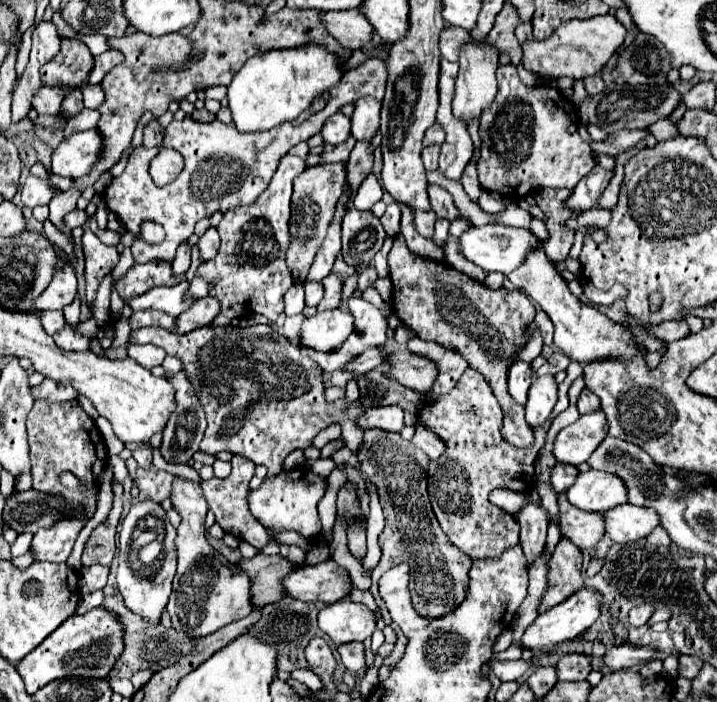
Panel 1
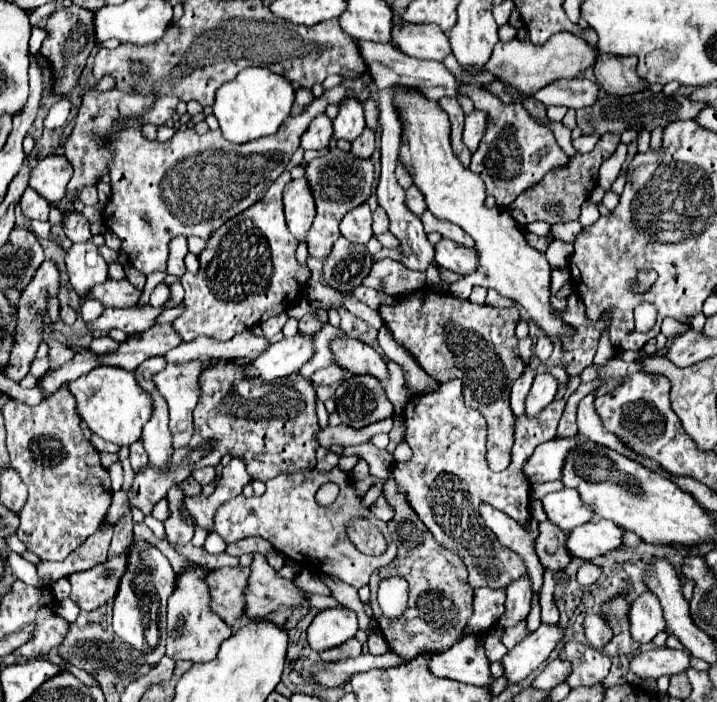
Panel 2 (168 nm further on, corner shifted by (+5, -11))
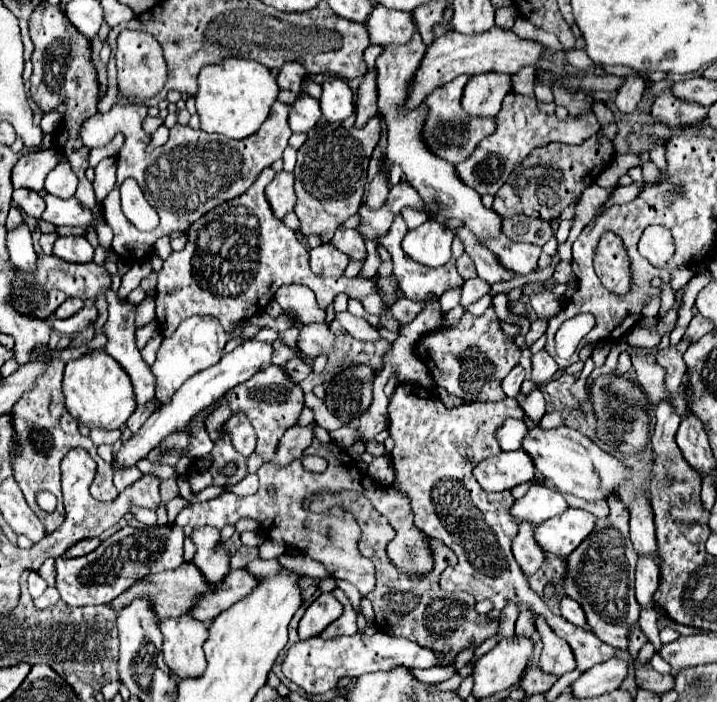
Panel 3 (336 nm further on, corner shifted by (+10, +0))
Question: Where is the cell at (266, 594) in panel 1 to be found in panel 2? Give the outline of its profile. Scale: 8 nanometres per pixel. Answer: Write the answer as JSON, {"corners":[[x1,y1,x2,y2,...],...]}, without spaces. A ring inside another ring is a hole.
{"corners":[[222,567,210,571,204,577,210,591,210,609,228,625,234,625,242,617,242,591,246,587,246,579,250,575,250,567]]}

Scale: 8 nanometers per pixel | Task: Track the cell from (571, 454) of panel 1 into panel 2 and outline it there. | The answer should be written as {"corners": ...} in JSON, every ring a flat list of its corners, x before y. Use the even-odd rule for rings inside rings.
{"corners":[[574,437,546,441,538,445,530,455,530,459,524,463,524,469,522,469,524,475,532,485,560,479,562,459,566,459,566,451,570,451,570,447,576,447,576,445,578,441]]}

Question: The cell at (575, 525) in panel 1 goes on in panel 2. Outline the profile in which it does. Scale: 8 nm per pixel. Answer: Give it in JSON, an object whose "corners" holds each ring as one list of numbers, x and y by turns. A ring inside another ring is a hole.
{"corners":[[542,521,538,525,538,537,536,537,536,555,542,563,542,569,558,573,564,571,570,563,570,555,566,555,566,547,562,547,562,539,566,539,564,531,558,531,552,523]]}

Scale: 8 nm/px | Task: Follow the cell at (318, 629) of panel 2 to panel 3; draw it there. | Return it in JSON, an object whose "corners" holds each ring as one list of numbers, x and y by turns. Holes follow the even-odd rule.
{"corners":[[321,594,307,608,307,612,303,614,303,618,299,622,299,636,301,636,301,640,319,636,321,630,325,630,333,620,337,620,341,616,341,612,343,612,341,602,337,602,333,594]]}

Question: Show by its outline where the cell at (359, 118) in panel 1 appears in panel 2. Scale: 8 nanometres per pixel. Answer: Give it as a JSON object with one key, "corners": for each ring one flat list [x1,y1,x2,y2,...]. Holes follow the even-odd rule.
{"corners":[[352,97,344,99,338,105,338,115,332,119,332,127,334,127,334,137,336,139,354,141,366,127,362,105]]}

